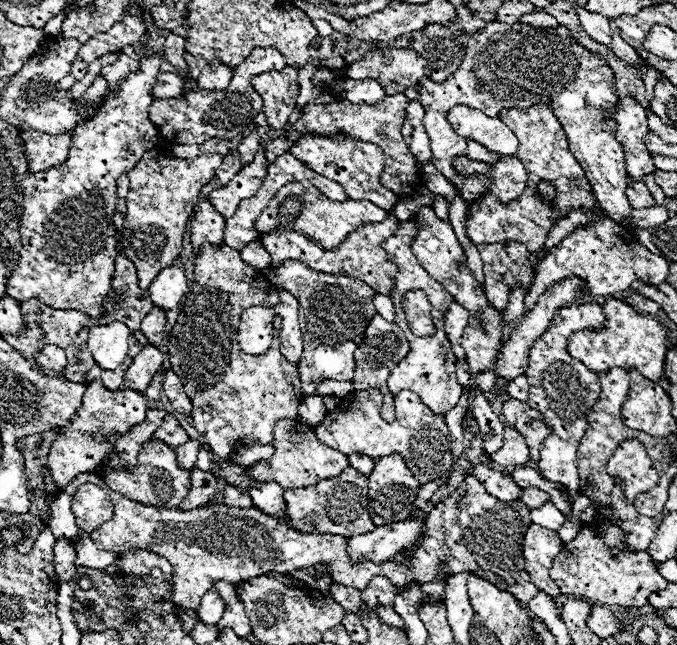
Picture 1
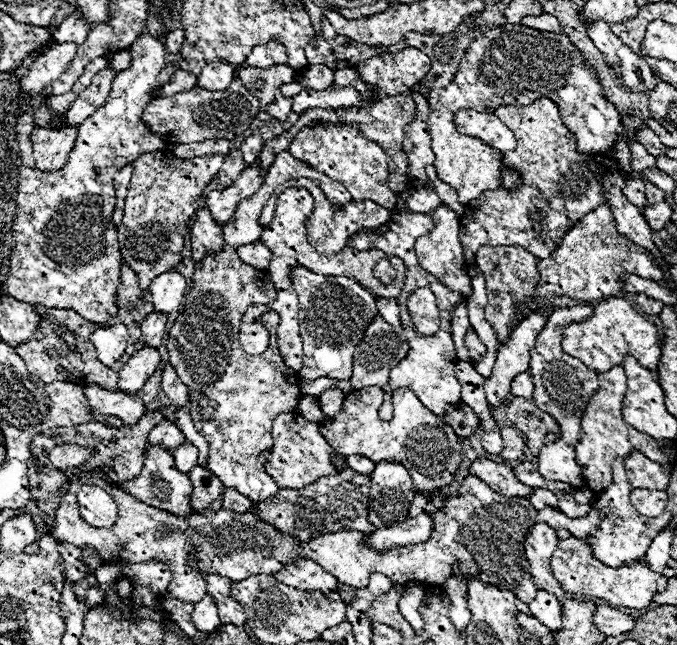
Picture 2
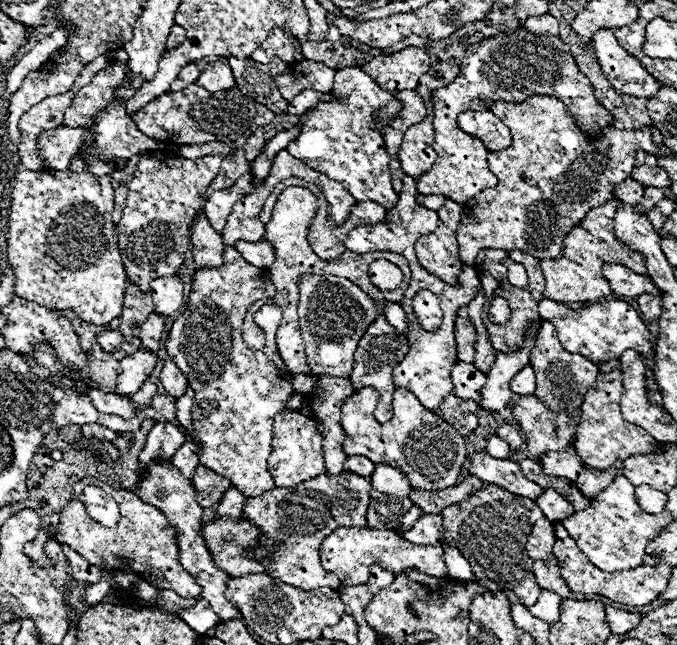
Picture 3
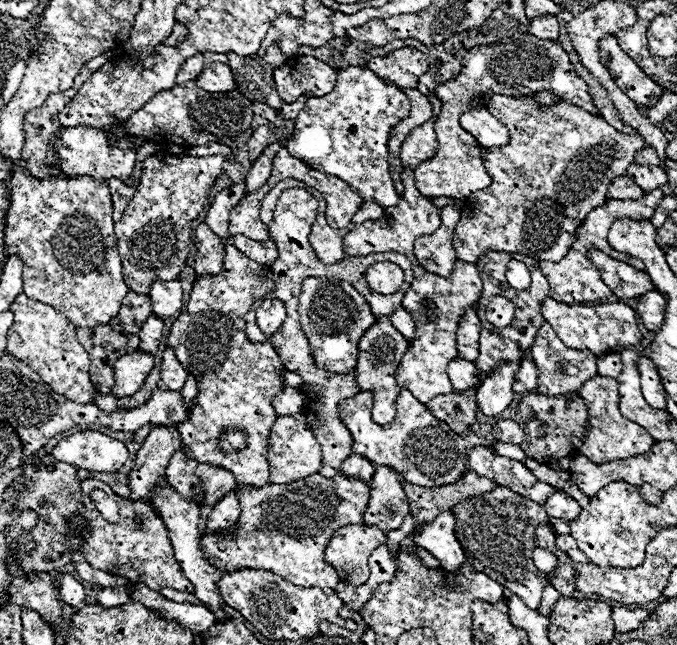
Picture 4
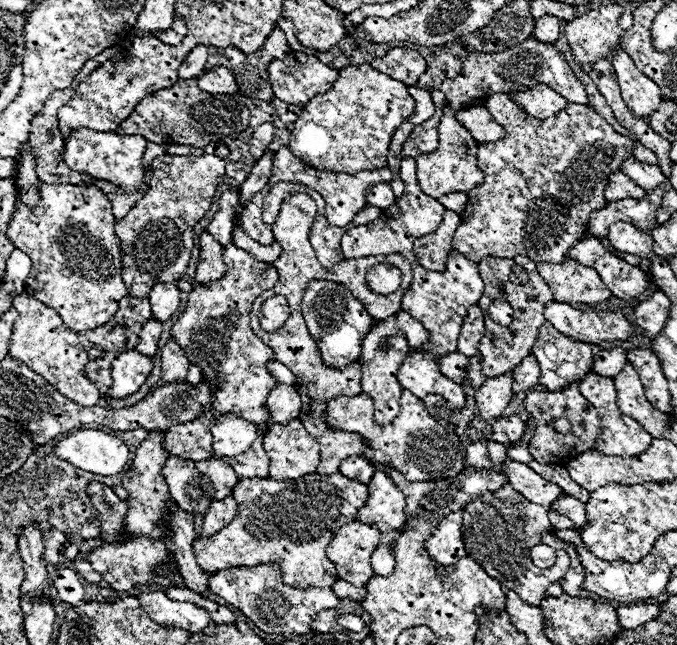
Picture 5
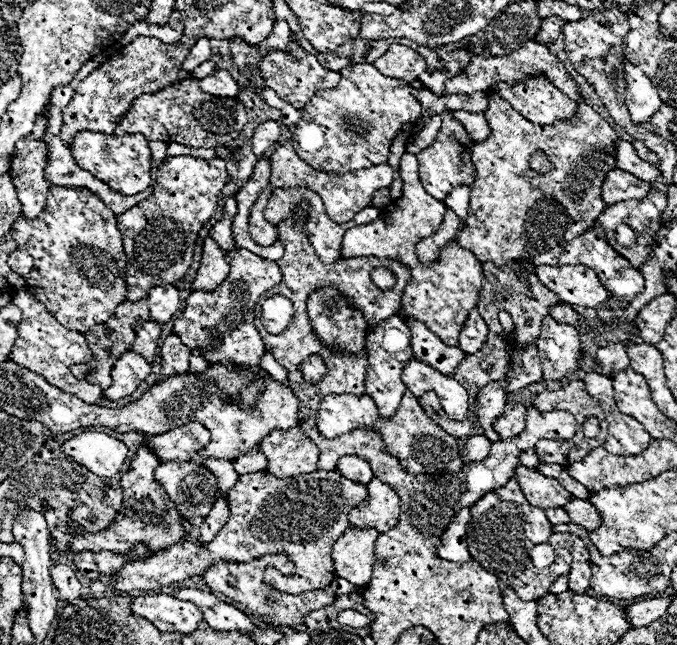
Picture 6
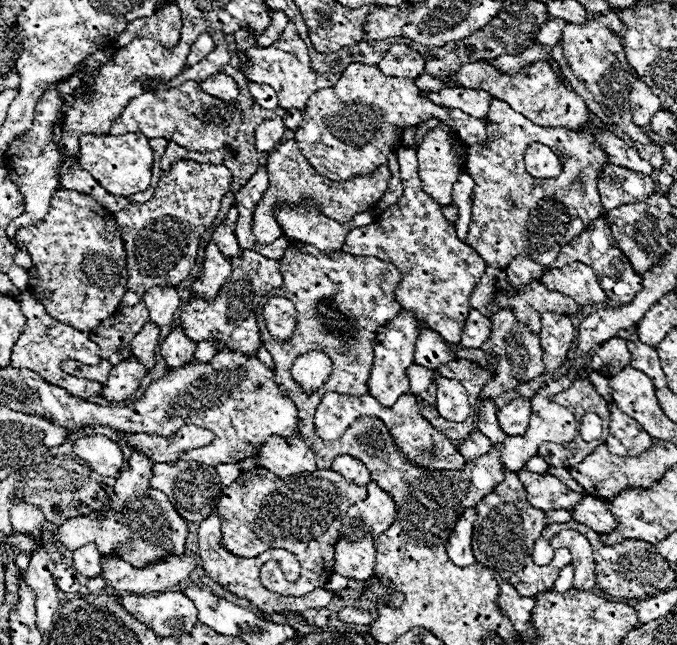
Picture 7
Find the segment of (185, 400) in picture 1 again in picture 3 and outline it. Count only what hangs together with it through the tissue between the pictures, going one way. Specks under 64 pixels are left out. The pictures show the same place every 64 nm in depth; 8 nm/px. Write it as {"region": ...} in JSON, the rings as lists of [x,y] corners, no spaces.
{"region":[[[170,356],[164,358],[160,380],[162,380],[162,386],[166,388],[166,392],[170,396],[174,396],[174,398],[180,398],[186,392],[186,388],[188,388],[188,382],[186,382],[182,370],[172,362]]]}

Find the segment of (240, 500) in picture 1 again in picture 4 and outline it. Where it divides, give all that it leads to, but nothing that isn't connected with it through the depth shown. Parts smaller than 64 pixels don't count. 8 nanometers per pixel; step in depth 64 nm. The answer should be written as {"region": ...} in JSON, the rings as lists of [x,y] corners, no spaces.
{"region":[[[228,492],[218,504],[212,506],[212,512],[206,520],[206,530],[204,534],[214,534],[222,528],[228,528],[232,526],[240,516],[240,502],[238,502],[238,496],[236,492]]]}

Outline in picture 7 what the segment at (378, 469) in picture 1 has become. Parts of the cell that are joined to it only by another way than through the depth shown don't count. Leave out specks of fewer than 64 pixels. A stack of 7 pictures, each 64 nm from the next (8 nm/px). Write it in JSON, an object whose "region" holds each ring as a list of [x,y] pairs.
{"region":[[[374,482],[368,484],[368,498],[346,510],[342,516],[340,538],[342,540],[362,540],[362,536],[380,536],[394,522],[394,500]]]}

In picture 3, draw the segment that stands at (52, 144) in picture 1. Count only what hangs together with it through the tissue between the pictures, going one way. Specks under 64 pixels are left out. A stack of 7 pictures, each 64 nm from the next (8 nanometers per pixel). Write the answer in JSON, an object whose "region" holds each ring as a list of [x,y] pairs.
{"region":[[[60,126],[54,130],[46,130],[38,138],[40,152],[46,158],[48,168],[66,170],[74,156],[82,152],[84,146],[94,146],[94,134],[86,128],[68,128]]]}

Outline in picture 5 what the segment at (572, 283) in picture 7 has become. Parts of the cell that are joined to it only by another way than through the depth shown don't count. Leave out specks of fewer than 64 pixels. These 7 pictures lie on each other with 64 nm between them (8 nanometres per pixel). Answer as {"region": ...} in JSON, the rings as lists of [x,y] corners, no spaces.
{"region":[[[566,260],[562,264],[538,264],[538,272],[554,294],[556,302],[566,304],[590,304],[604,302],[612,293],[600,280],[594,268]]]}

